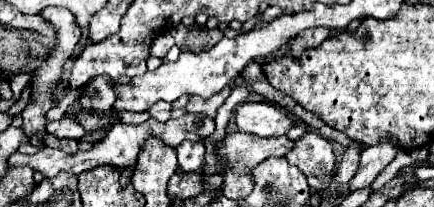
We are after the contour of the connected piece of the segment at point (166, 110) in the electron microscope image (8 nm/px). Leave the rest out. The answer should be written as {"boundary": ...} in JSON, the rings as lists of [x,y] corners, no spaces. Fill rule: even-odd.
{"boundary":[[[159,101],[157,105],[153,105],[153,109],[151,109],[151,115],[153,115],[153,119],[157,119],[157,121],[169,121],[171,119],[171,103],[165,103],[165,101]]]}

